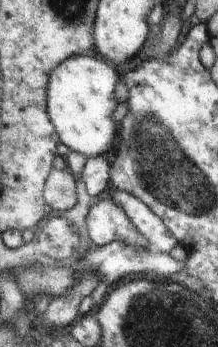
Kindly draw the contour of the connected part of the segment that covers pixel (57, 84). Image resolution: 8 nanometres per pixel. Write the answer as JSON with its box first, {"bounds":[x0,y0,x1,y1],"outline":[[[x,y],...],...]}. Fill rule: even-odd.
{"bounds":[50,57,119,159],"outline":[[[74,57],[60,65],[51,76],[50,116],[59,137],[71,151],[87,159],[101,157],[113,148],[117,140],[117,122],[114,113],[117,109],[117,82],[119,74],[115,68],[96,57]]]}

